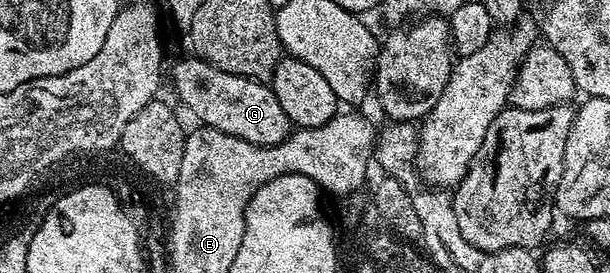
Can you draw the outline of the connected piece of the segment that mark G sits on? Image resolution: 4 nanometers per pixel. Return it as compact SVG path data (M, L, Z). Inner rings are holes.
M189 57L180 59L174 71L171 74L169 71L168 78L174 81L179 100L199 118L197 121L201 125L228 132L228 136L248 140L248 144L257 146L275 146L292 133L292 123L267 83L229 74L200 57Z

